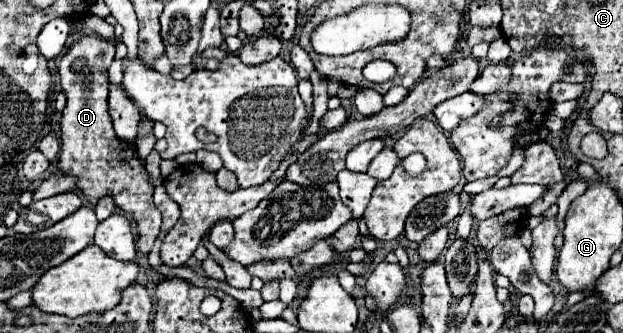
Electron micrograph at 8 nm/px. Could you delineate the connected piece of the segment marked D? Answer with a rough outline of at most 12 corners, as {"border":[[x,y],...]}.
{"border":[[82,34],[60,60],[58,168],[90,204],[110,194],[148,254],[162,214],[108,114],[116,40]]}

